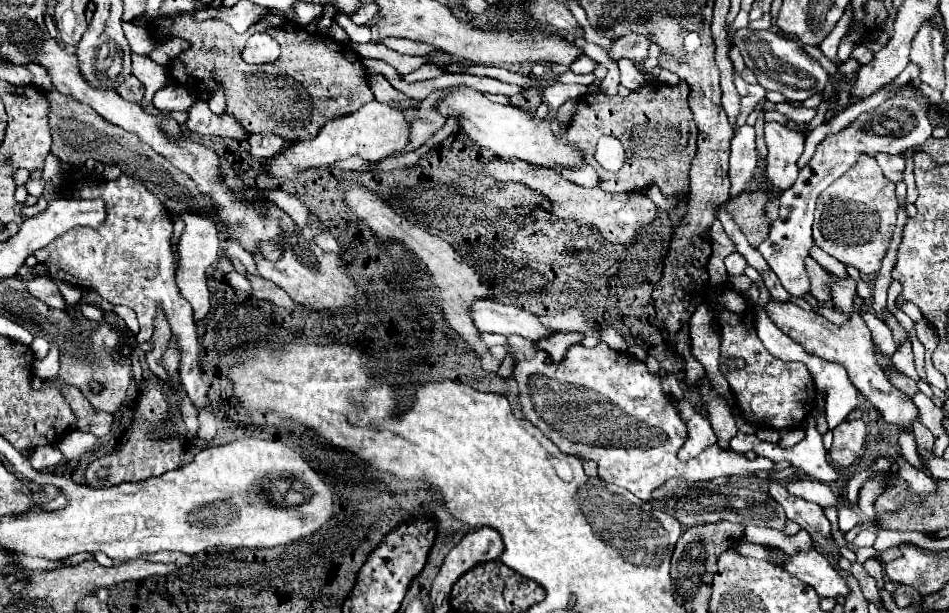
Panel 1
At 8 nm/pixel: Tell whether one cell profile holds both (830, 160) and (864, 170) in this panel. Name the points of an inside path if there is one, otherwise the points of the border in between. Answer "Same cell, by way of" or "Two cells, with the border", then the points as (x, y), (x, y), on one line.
Two cells, with the border (814, 212), (816, 211), (819, 195), (824, 193), (824, 190), (827, 190), (829, 185), (832, 185), (853, 165), (856, 165), (863, 155), (875, 158)

